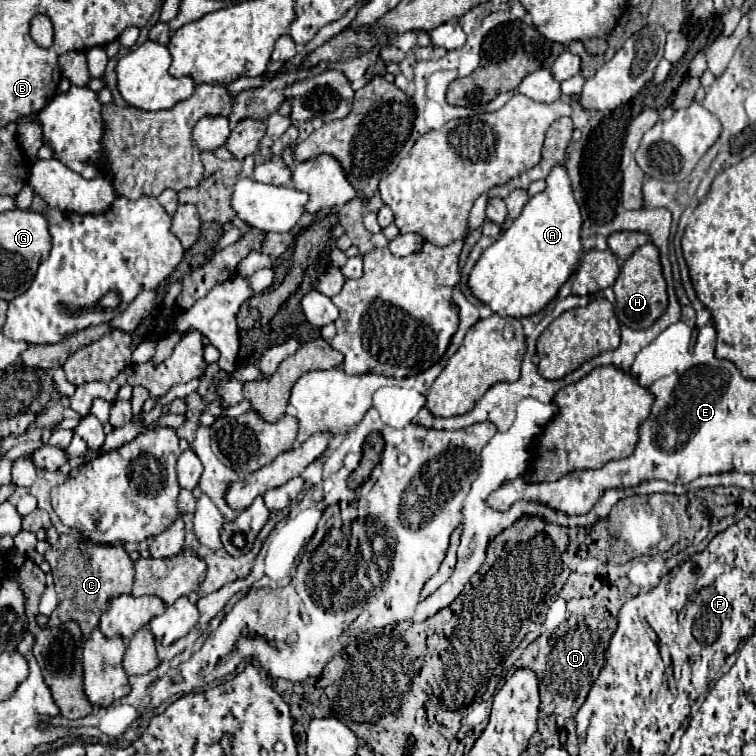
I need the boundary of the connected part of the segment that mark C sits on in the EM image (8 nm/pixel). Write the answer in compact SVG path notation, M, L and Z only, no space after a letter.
M51 526L46 530L46 540L55 544L47 550L45 560L51 566L59 606L51 616L51 624L63 624L75 620L81 626L83 640L89 638L93 628L99 624L99 618L111 598L121 594L131 594L133 586L133 560L123 546L101 546L89 540L79 540L75 536L59 536Z

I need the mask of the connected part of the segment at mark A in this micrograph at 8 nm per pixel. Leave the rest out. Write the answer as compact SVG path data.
M557 164L547 176L547 188L533 196L519 218L481 254L469 274L469 290L503 318L521 320L539 314L577 268L579 244L581 212L569 188L567 170Z

